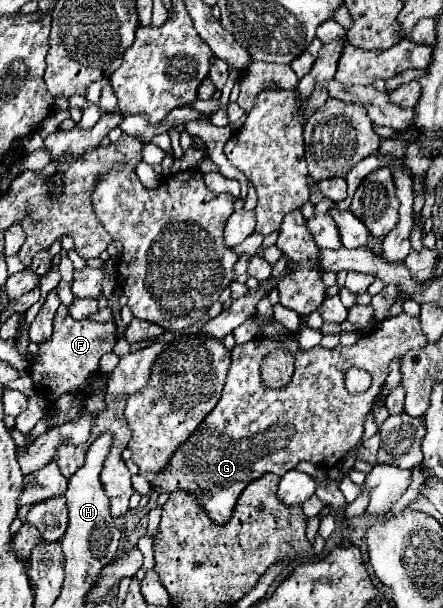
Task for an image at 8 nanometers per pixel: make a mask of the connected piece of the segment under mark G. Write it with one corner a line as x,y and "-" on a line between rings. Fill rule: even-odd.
400,313
382,321
374,333
360,337
352,347
338,345
324,349
316,345
304,351
298,347
296,333
290,333
286,339
256,337
244,345
236,345
218,405
206,415
190,439
174,451
166,469
150,479
152,491
192,493
206,515
222,527
230,521
244,487
264,473
282,477
300,461
320,463
324,467
338,465
360,443
364,419
388,377
392,359
410,349
420,349
426,343
420,319
-
278,347
294,355
296,371
284,389
264,389
260,385
260,363
-
350,367
360,367
372,375
372,385
366,393
350,395
346,391
344,375

